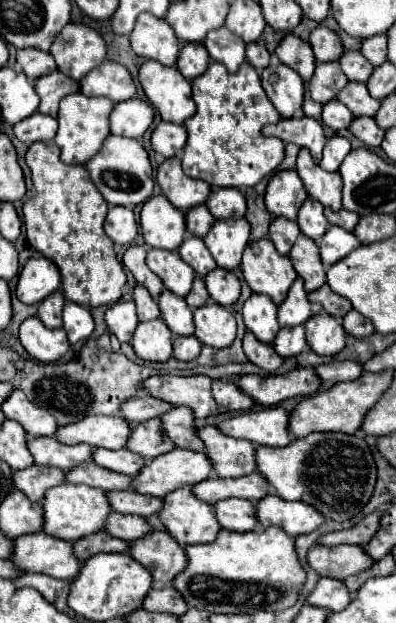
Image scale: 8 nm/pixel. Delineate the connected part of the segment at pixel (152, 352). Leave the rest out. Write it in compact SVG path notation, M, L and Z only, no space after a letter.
M162 319L140 323L134 331L132 347L144 361L168 361L172 357L172 331Z

